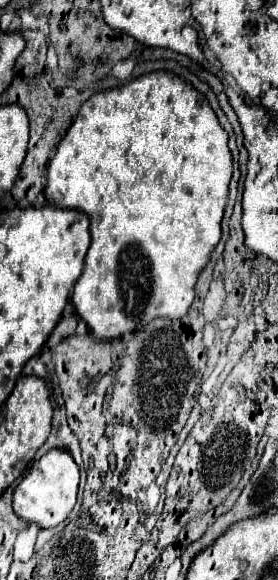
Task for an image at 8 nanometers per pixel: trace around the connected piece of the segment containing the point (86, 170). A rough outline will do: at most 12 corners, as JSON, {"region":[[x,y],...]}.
{"region":[[162,70],[96,92],[46,172],[90,216],[94,338],[180,320],[228,134]]}

